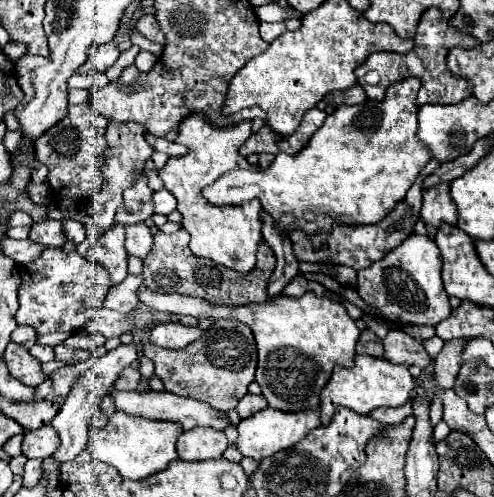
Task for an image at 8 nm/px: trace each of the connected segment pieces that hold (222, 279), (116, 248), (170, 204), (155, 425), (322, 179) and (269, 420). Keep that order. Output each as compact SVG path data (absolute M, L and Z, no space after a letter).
M180 229L178 233L166 235L158 231L154 235L154 243L150 253L144 259L144 285L148 285L152 291L158 293L182 293L206 299L212 305L248 305L248 303L264 303L268 299L266 285L272 275L272 265L276 263L274 251L266 245L266 241L260 243L264 247L264 255L268 255L268 271L252 269L250 273L236 273L224 265L214 263L212 259L196 257L188 247L188 233Z
M124 225L110 227L88 251L88 259L104 265L110 273L112 285L122 283L126 277L126 249L124 249Z
M166 189L154 193L154 195L152 195L152 201L154 201L154 211L156 211L156 213L162 213L162 215L168 215L168 213L172 213L172 211L176 209L176 199L174 199L174 195L172 195L170 191L166 191Z
M116 411L108 425L96 433L90 433L90 447L96 459L116 467L122 477L126 479L144 479L150 477L174 459L178 459L176 453L176 441L182 433L180 423L172 421L152 421L144 417L130 417L124 411Z
M402 79L388 87L384 101L368 99L362 105L338 107L330 113L324 125L312 135L310 143L296 155L278 153L268 169L248 171L234 169L224 173L212 185L208 185L202 195L214 205L242 203L250 199L260 199L264 211L268 211L276 227L288 235L292 229L302 229L306 235L328 231L334 221L344 221L346 225L370 225L382 221L398 201L406 197L406 191L416 181L418 173L432 159L430 149L416 137L418 129L418 105L416 93L420 89L420 79Z
M266 407L258 413L254 413L248 419L242 419L238 423L238 441L236 447L244 457L252 457L256 461L278 453L280 449L288 449L292 445L296 445L298 441L302 441L302 437L308 435L310 429L320 427L320 411L318 409L306 409L306 411L298 411L298 413L280 413L278 409Z

